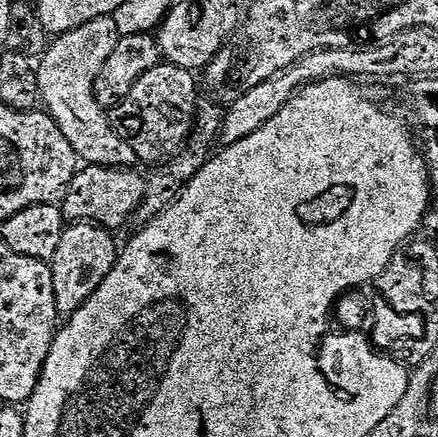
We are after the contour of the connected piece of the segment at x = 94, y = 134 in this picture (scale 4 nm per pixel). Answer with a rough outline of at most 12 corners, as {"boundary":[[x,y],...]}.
{"boundary":[[113,16],[59,34],[38,61],[43,108],[84,165],[136,152],[94,99]]}

